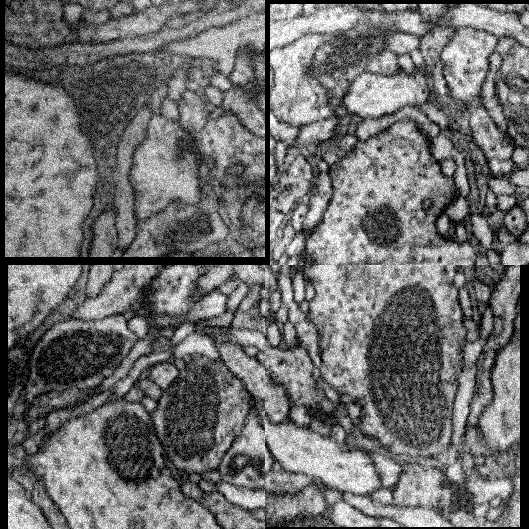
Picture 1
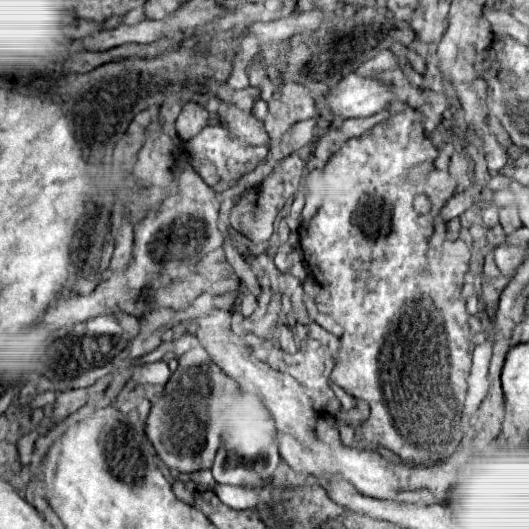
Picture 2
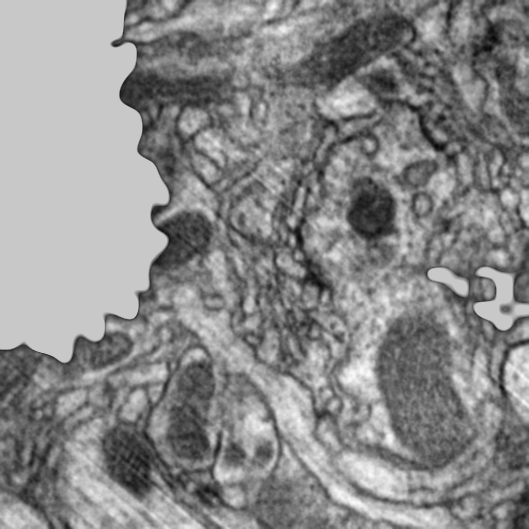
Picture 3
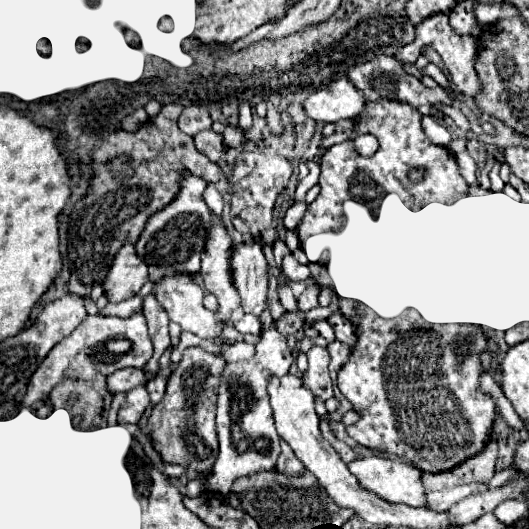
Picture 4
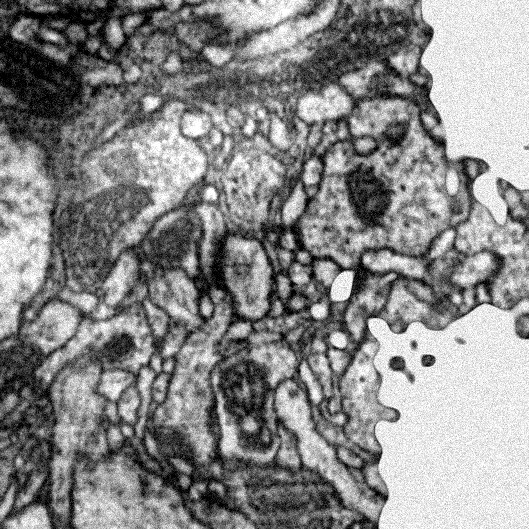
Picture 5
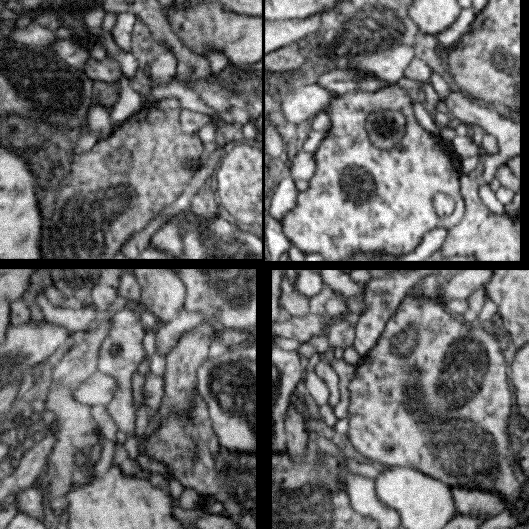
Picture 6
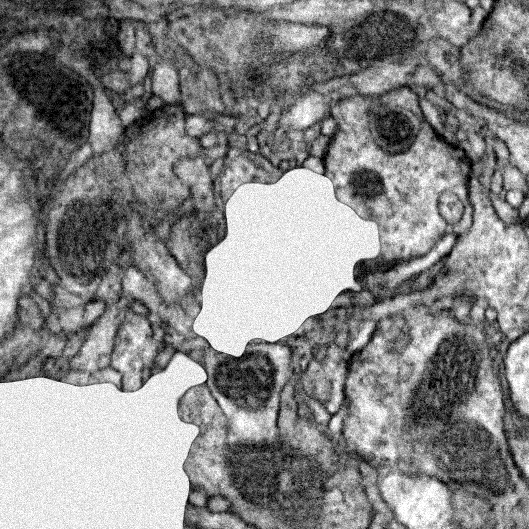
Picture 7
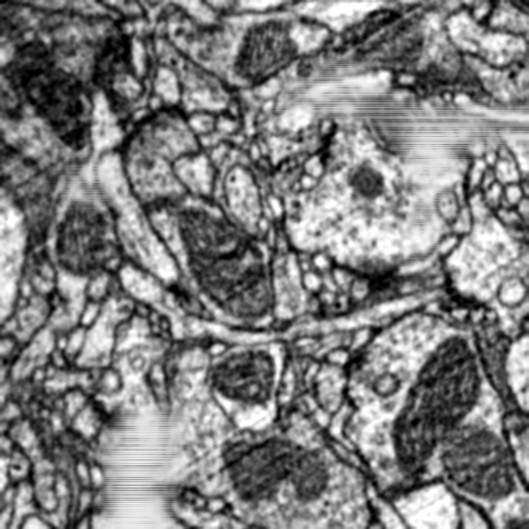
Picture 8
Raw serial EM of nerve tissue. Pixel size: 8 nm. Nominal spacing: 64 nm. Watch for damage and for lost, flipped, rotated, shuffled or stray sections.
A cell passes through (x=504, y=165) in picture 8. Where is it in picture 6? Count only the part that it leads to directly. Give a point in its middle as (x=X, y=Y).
(x=507, y=178)

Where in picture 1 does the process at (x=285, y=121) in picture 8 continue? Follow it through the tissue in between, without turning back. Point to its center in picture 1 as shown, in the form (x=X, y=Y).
(x=373, y=95)

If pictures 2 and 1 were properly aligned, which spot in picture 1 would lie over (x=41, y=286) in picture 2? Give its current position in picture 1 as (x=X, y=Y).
(x=48, y=286)

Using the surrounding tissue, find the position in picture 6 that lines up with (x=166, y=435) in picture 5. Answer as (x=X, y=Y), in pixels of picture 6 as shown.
(x=157, y=439)

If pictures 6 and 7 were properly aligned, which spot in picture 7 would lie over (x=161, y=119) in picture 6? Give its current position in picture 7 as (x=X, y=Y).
(x=164, y=125)

